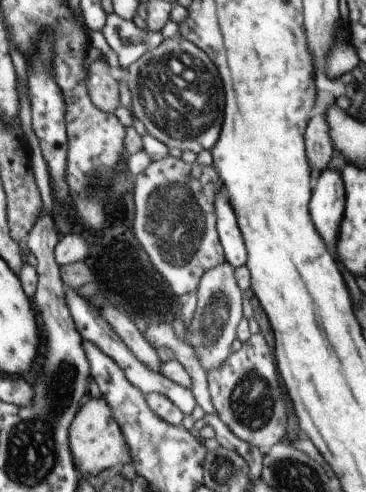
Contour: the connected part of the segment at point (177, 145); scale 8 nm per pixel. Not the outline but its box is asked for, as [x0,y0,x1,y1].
[126,33,225,155]

